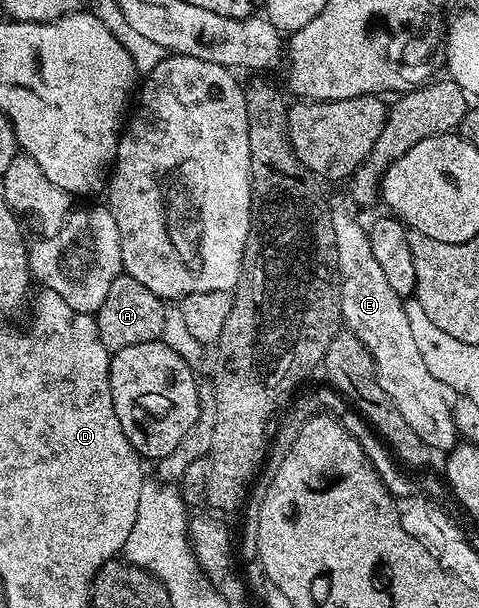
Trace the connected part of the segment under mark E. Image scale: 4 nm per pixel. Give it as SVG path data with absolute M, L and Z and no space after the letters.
M333 207L331 213L338 250L336 271L340 281L340 315L343 323L347 331L353 332L364 343L366 350L370 350L378 382L382 382L382 390L386 390L394 406L398 406L398 414L410 422L414 434L418 434L418 438L422 438L433 453L447 454L458 443L456 420L448 405L449 393L444 384L438 382L430 370L426 370L426 362L422 362L422 353L414 342L410 321L406 319L404 300L394 294L390 282L386 282L386 274L382 274L382 266L378 266L374 259L368 228L360 225L348 208Z

